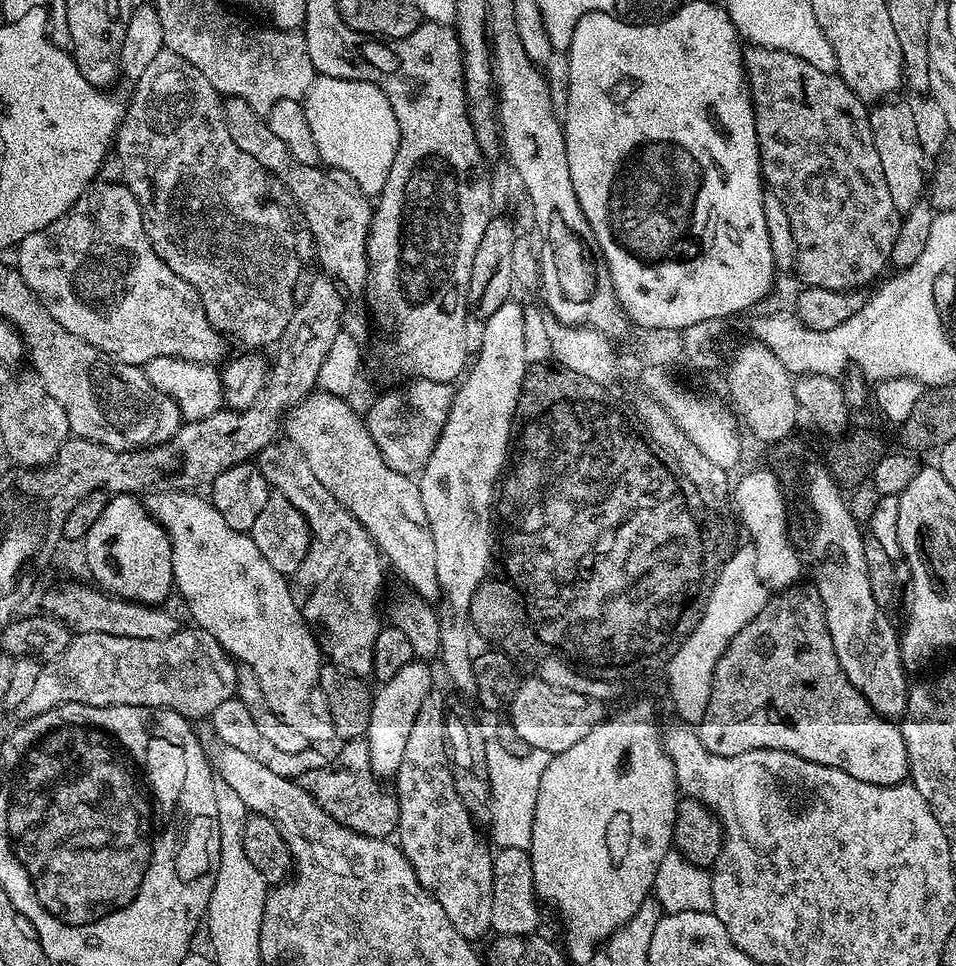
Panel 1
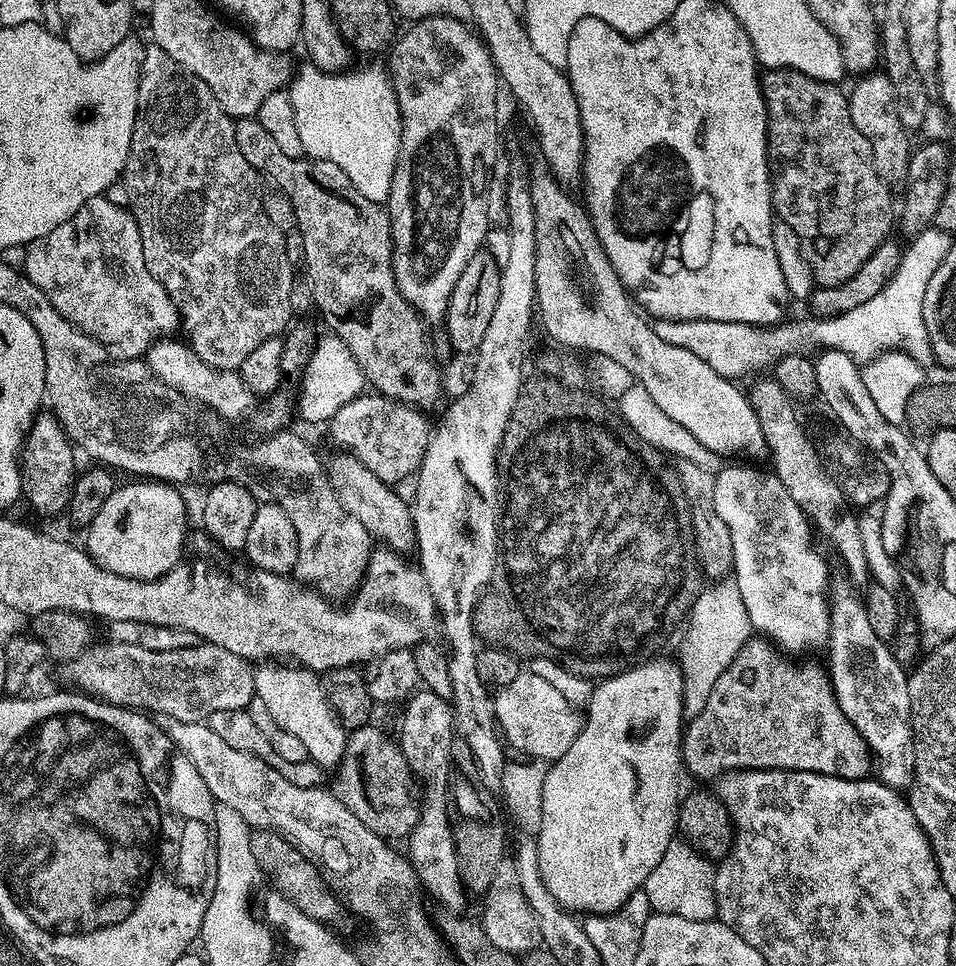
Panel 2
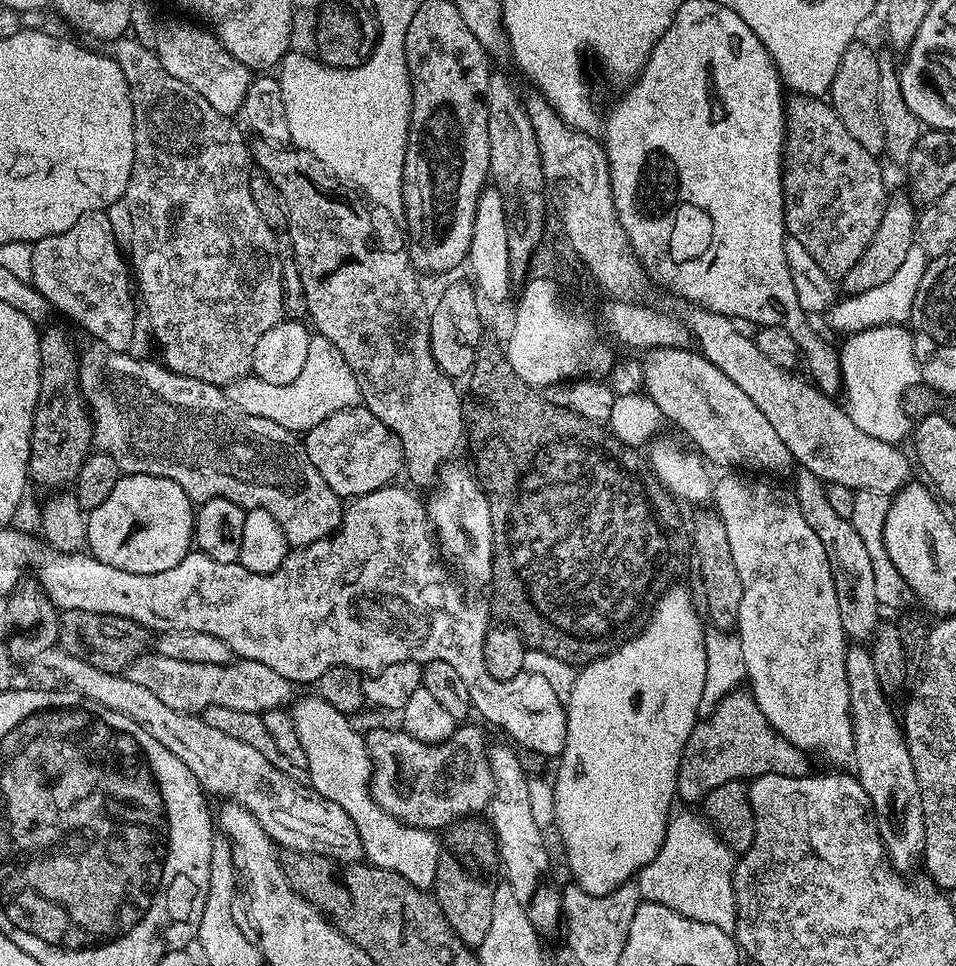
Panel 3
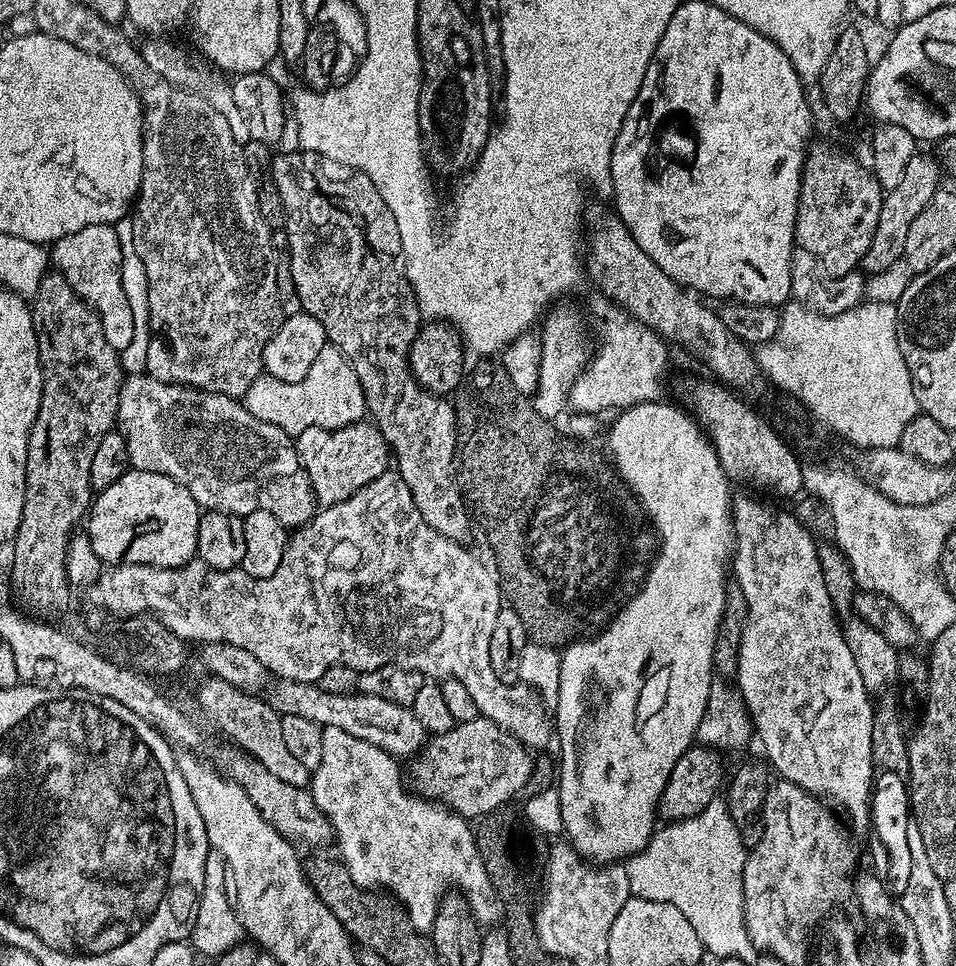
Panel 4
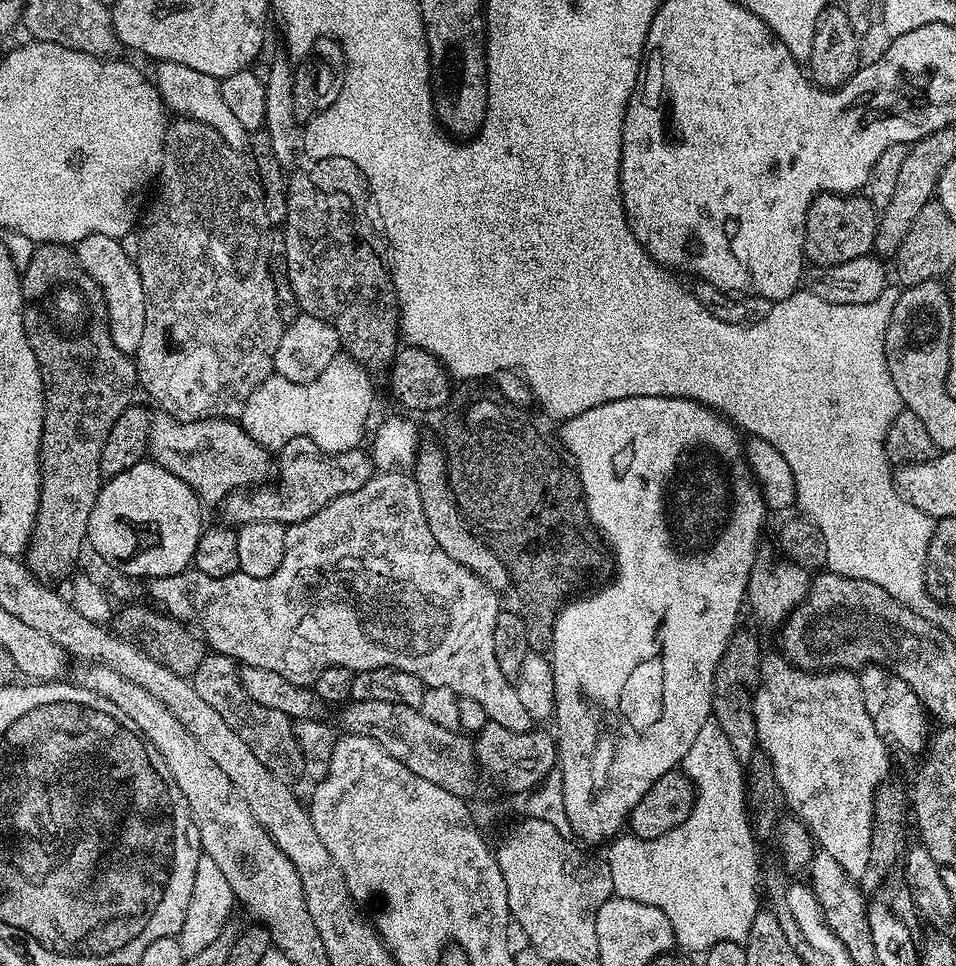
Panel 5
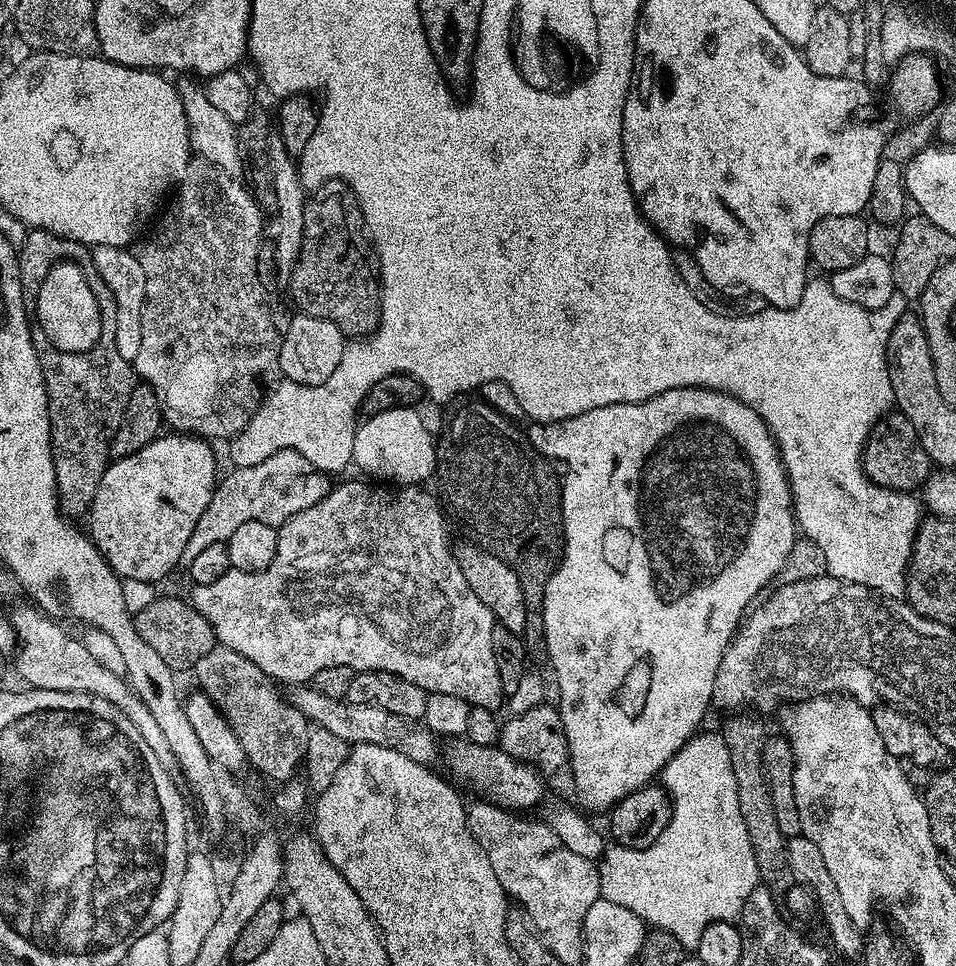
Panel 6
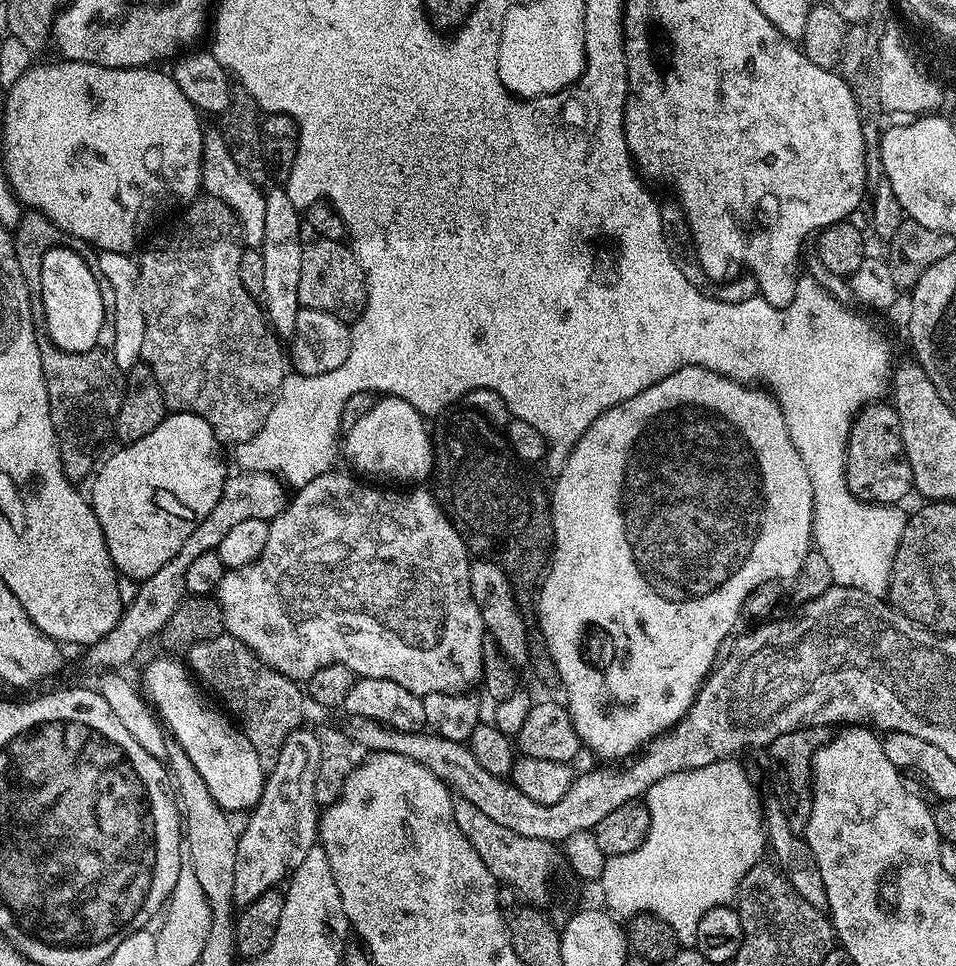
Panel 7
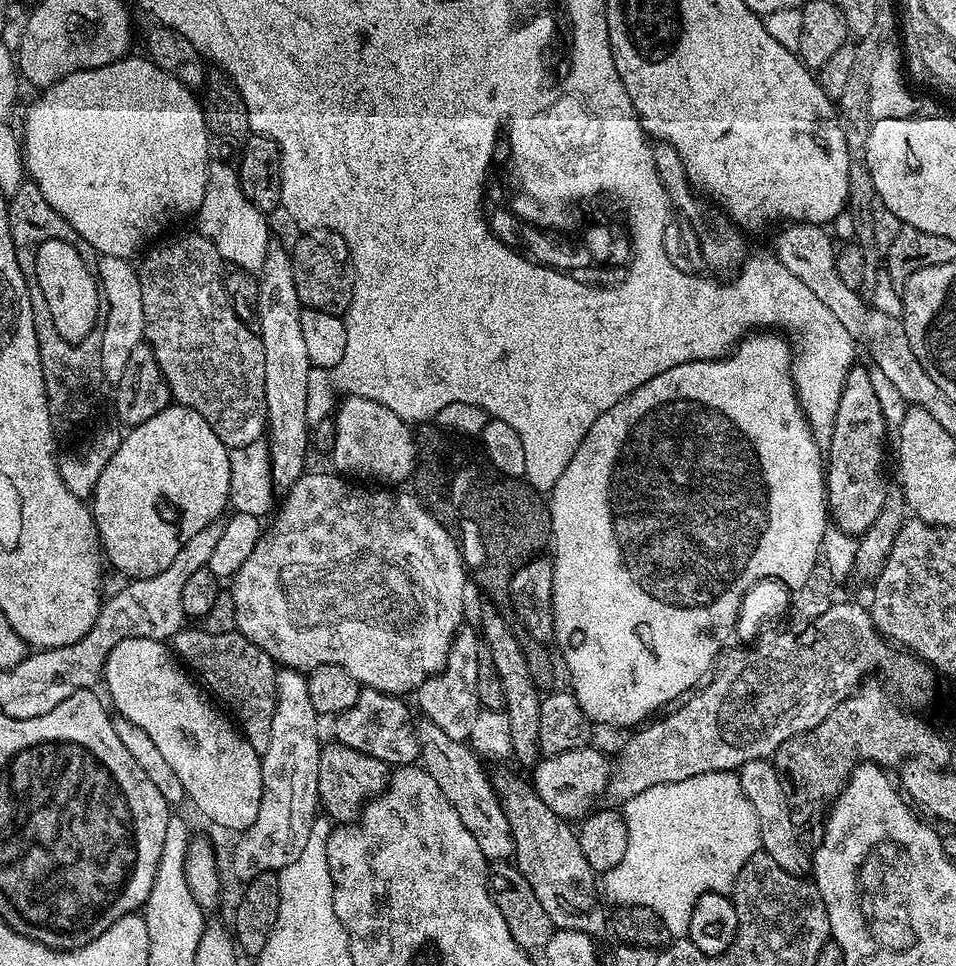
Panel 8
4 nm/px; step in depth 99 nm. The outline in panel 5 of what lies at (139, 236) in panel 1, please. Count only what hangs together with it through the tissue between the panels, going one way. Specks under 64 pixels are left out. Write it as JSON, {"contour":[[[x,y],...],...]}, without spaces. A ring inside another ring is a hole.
{"contour":[[[90,234],[74,245],[74,251],[82,270],[98,282],[108,303],[108,325],[114,346],[127,356],[135,357],[138,346],[142,346],[142,330],[146,326],[146,294],[142,290],[142,278],[136,261],[123,248],[121,241],[106,234]]]}

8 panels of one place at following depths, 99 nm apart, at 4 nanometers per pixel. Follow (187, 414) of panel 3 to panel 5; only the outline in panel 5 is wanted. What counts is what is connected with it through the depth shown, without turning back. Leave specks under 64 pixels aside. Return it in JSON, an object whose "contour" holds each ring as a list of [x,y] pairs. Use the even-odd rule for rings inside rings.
{"contour":[[[167,414],[157,415],[150,426],[148,450],[155,464],[182,478],[205,505],[219,506],[234,492],[263,485],[274,472],[269,449],[250,438],[243,424],[234,420],[176,420]]]}

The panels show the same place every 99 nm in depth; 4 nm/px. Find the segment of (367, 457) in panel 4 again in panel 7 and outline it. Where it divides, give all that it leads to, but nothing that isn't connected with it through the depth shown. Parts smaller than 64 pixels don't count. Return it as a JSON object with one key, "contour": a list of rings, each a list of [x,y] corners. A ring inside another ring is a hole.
{"contour":[[[240,472],[236,476],[229,475],[222,486],[222,494],[218,502],[214,502],[214,510],[194,526],[194,534],[182,542],[182,550],[158,570],[150,578],[139,581],[139,588],[134,600],[124,605],[124,612],[110,634],[106,634],[87,649],[88,664],[99,670],[120,670],[123,664],[128,664],[136,656],[136,651],[147,642],[151,636],[159,637],[163,633],[166,622],[174,618],[174,610],[186,598],[186,570],[201,554],[214,552],[219,549],[222,538],[250,518],[272,521],[283,509],[286,503],[285,485],[270,472]]]}

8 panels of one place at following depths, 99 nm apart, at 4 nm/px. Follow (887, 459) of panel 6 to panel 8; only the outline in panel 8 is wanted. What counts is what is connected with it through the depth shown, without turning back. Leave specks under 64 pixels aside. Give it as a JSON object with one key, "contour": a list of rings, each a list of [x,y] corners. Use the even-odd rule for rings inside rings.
{"contour":[[[860,367],[848,371],[832,437],[826,445],[826,499],[830,520],[853,538],[862,537],[874,518],[882,514],[890,491],[890,485],[884,481],[884,439],[888,436],[888,424],[872,381],[873,373]]]}

